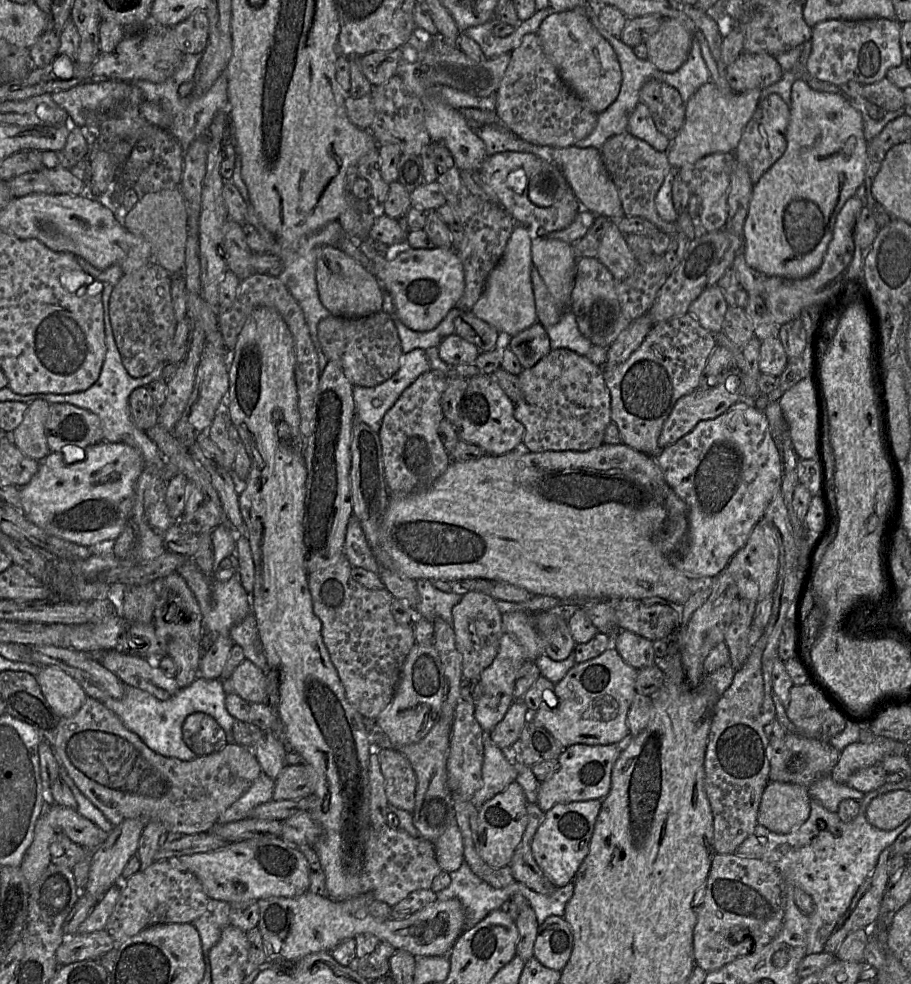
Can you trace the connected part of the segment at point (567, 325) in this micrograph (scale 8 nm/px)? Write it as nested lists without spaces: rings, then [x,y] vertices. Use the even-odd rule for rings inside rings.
[[[565,310],[558,323],[544,328],[550,337],[551,349],[566,348],[585,355],[593,346],[580,332],[576,316],[571,310]]]

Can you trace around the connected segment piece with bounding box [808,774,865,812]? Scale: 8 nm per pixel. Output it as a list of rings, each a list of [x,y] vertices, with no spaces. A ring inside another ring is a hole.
[[[823,775],[814,781],[808,788],[811,799],[817,800],[823,807],[831,812],[837,812],[840,802],[844,799],[861,801],[864,792],[859,791],[847,784],[834,781],[831,775]]]

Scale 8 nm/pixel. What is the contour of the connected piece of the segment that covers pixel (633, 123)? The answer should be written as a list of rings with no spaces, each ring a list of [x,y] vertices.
[[[642,101],[628,118],[628,132],[658,151],[665,152],[670,144],[670,140],[657,129],[649,108]]]

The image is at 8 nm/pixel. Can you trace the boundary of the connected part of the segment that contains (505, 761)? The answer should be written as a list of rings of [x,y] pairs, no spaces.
[[[483,732],[484,762],[482,766],[482,786],[471,798],[473,805],[480,809],[483,804],[516,782],[517,769],[514,761]]]

